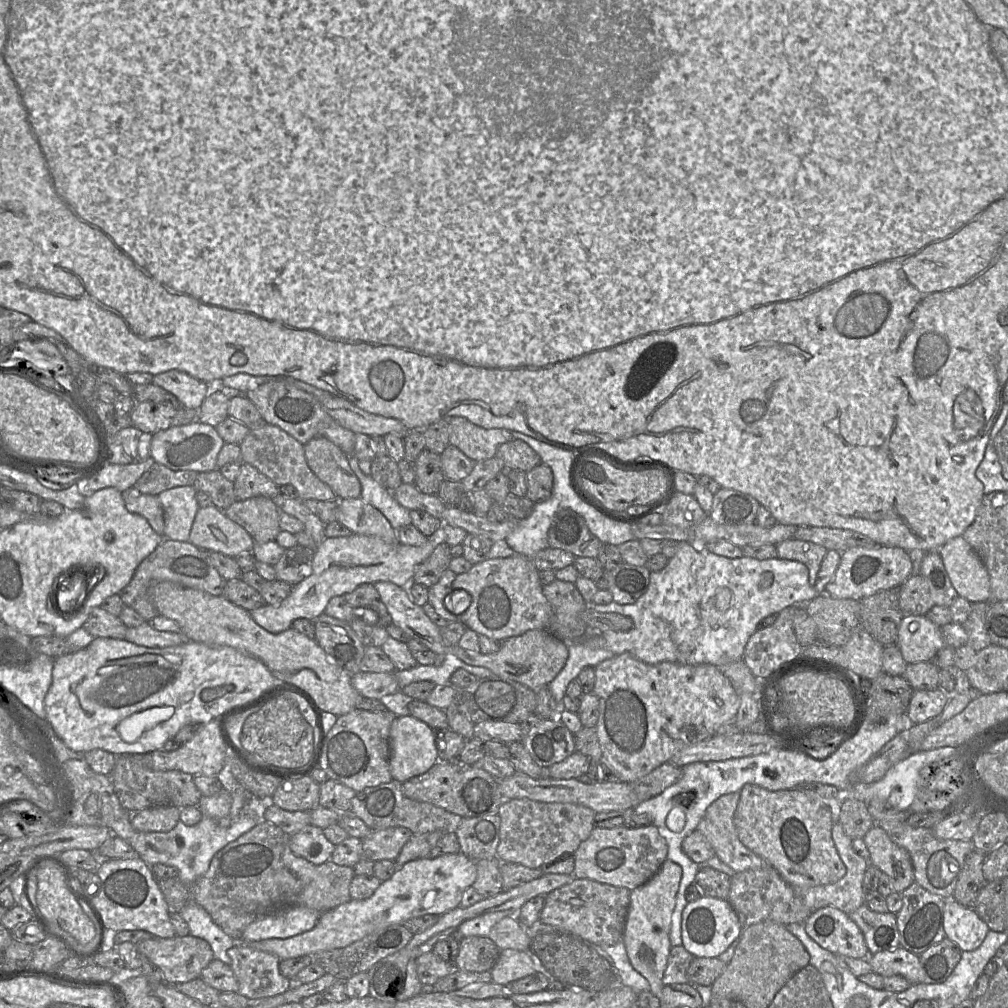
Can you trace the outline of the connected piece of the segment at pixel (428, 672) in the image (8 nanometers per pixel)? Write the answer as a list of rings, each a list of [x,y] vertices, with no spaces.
[[[442,656],[437,664],[417,664],[407,670],[395,670],[394,673],[401,689],[412,682],[423,680],[431,681],[436,685],[449,684],[453,672],[460,668],[478,678],[485,678],[494,674],[485,667],[469,665],[455,656]]]

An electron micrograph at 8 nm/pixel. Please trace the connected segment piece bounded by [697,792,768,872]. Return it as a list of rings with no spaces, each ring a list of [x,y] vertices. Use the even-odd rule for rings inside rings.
[[[740,792],[720,796],[706,809],[697,830],[706,837],[715,855],[735,872],[766,867],[766,861],[747,848],[737,835],[734,813],[739,800]]]

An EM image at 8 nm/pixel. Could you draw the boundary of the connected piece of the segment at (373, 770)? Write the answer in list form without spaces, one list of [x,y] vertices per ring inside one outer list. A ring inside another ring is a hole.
[[[359,708],[338,716],[333,727],[326,733],[319,767],[329,779],[336,780],[355,792],[390,782],[389,732],[395,718],[388,710],[371,712]]]

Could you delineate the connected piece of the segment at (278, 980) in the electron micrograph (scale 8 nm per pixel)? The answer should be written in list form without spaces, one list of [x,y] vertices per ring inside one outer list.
[[[235,945],[227,951],[238,981],[238,993],[250,999],[273,997],[289,990],[293,981],[280,973],[280,959],[248,946]]]

